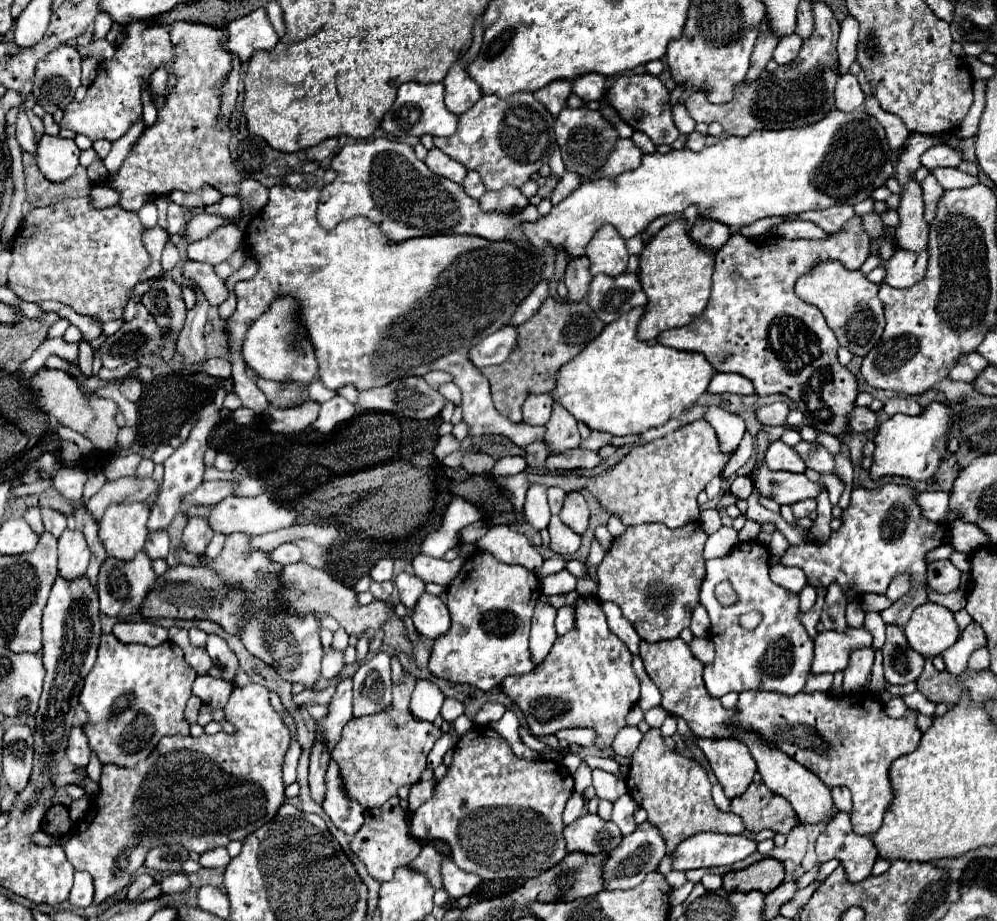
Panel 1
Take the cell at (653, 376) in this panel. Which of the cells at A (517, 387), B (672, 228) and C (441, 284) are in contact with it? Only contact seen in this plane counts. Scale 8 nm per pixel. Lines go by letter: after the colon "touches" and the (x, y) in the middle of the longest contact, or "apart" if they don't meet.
A: touches (573, 357)
B: touches (639, 325)
C: apart

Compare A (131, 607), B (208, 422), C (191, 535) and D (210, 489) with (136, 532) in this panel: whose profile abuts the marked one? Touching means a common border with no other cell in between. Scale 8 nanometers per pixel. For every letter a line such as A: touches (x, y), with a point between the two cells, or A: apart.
A: touches (124, 559)
B: touches (148, 515)
C: apart
D: apart

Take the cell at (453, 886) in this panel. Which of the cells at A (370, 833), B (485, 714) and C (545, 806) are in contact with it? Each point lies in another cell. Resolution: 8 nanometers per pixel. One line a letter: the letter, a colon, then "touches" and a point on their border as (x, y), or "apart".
A: apart
B: apart
C: touches (466, 870)

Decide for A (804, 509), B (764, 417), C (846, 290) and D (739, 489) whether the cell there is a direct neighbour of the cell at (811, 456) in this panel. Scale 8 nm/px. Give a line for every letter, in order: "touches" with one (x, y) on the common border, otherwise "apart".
A: apart
B: apart
C: apart
D: apart

